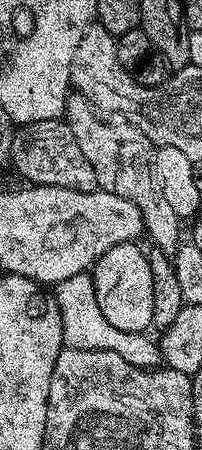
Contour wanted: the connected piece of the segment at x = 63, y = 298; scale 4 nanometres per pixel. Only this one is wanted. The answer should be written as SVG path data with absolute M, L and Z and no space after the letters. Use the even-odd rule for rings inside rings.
M90 273L69 276L69 280L61 280L54 287L53 297L61 312L61 332L66 349L117 352L121 360L129 360L129 364L142 370L149 370L160 365L158 341L151 339L150 342L147 336L132 336L120 330L114 330L109 320L101 316L101 308L97 308L97 292Z

